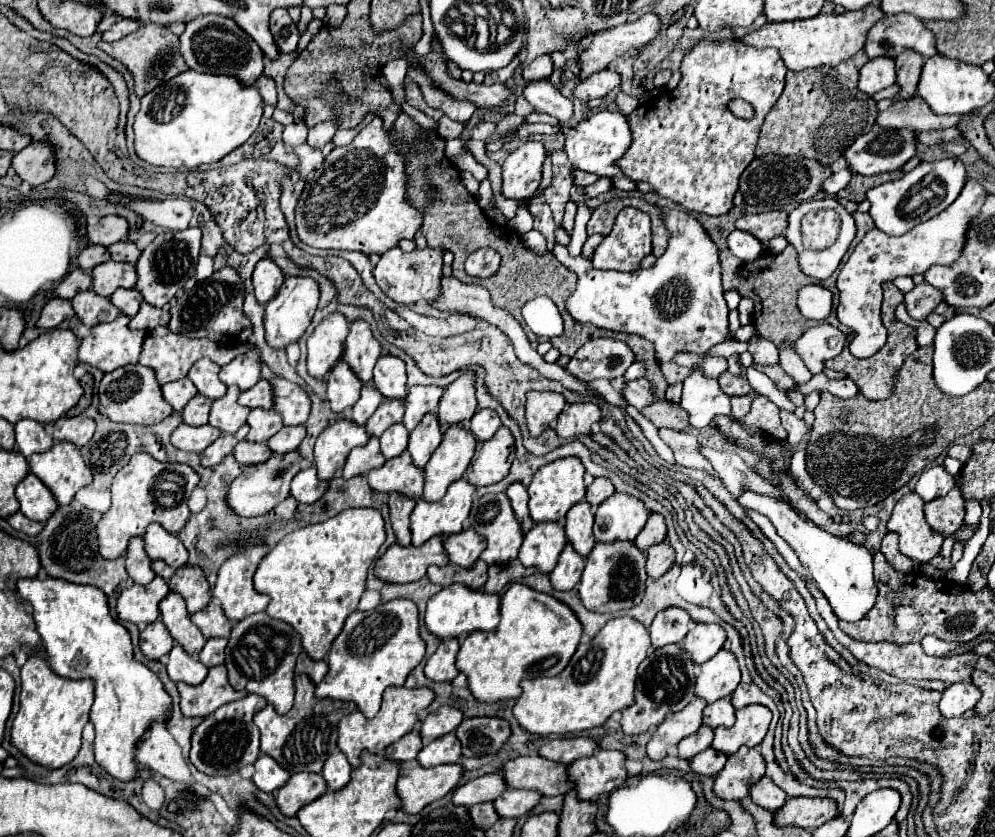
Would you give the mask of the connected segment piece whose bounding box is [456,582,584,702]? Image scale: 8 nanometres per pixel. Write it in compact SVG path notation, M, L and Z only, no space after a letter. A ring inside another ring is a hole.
M512 584L508 592L502 596L502 606L500 606L502 620L498 628L490 632L472 632L470 636L464 638L460 644L460 652L456 656L456 666L460 672L468 676L468 686L474 694L474 698L482 702L496 702L496 700L508 700L508 698L518 698L522 694L520 682L524 678L540 678L540 676L558 676L570 658L574 656L580 638L582 638L582 624L574 612L562 604L560 600L546 596L544 592L538 592L526 584Z

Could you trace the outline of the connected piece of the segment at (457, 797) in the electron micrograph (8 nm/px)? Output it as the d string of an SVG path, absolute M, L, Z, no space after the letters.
M492 772L492 774L484 774L476 780L470 780L462 786L458 786L452 796L452 802L470 808L478 802L494 800L496 796L500 796L506 790L508 790L508 786L506 786L504 776L500 772Z

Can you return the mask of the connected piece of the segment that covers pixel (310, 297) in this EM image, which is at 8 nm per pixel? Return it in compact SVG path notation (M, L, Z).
M288 276L284 284L278 288L274 298L266 306L264 326L266 326L266 342L272 348L286 348L290 342L298 340L308 328L320 298L320 286L310 276Z

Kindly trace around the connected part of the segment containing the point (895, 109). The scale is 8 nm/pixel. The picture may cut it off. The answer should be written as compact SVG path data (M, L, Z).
M914 94L910 100L896 100L886 112L880 112L876 124L884 128L910 128L914 132L930 132L930 130L944 130L950 126L958 128L964 118L972 118L976 114L978 110L962 116L958 114L938 116L920 96Z

